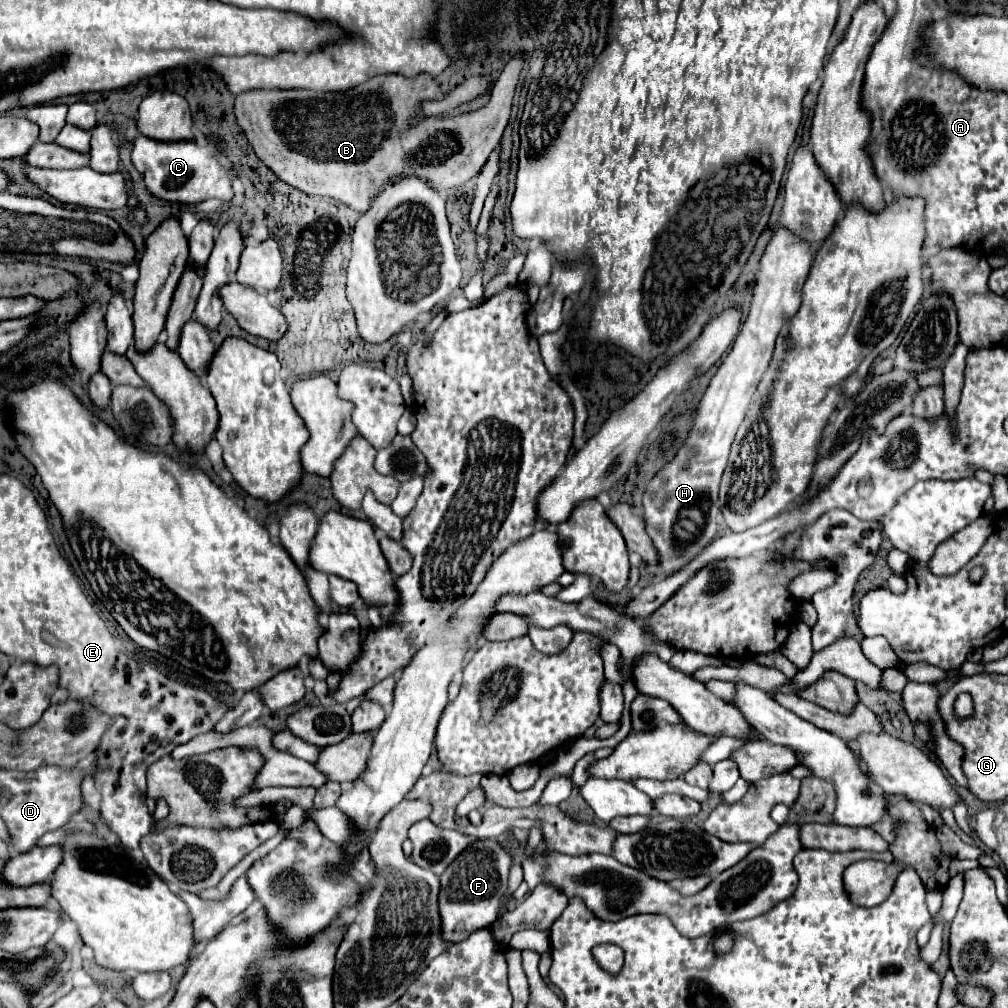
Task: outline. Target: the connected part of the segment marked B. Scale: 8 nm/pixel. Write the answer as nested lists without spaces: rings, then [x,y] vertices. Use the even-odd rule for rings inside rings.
[[[515,54],[507,62],[485,108],[457,116],[421,120],[413,128],[409,128],[409,120],[413,118],[413,112],[417,112],[417,104],[421,100],[439,100],[443,96],[439,84],[429,74],[417,74],[413,78],[405,78],[401,74],[379,74],[345,92],[309,92],[297,88],[247,90],[235,96],[235,116],[257,158],[265,162],[265,166],[269,166],[283,182],[307,194],[329,196],[345,202],[357,212],[365,212],[373,200],[373,194],[381,192],[385,182],[395,174],[425,176],[441,194],[475,178],[491,150],[501,142],[523,66],[523,54]]]

